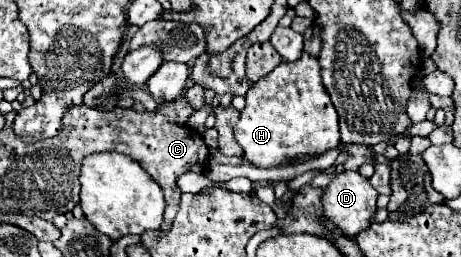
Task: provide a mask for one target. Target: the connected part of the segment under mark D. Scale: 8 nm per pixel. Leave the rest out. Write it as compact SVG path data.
M342 170L342 172L334 174L332 182L324 188L322 206L324 206L326 218L330 222L334 222L336 228L340 228L346 236L354 238L358 232L366 230L370 226L370 220L376 212L376 198L378 198L378 192L372 188L368 178L364 178L360 172Z

